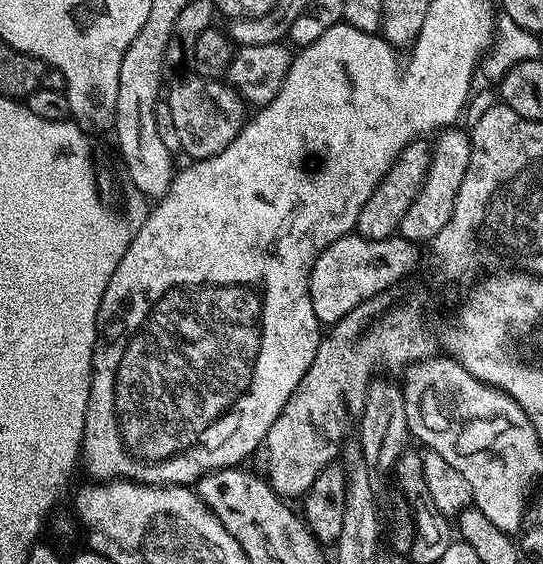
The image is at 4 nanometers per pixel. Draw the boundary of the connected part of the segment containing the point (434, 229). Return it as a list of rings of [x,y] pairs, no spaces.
[[[446,129],[433,140],[430,167],[427,177],[415,203],[410,205],[407,213],[398,223],[397,234],[415,245],[429,244],[448,225],[448,217],[452,217],[452,209],[456,205],[456,195],[460,193],[460,184],[464,181],[464,173],[468,173],[470,160],[470,136],[464,130]]]

